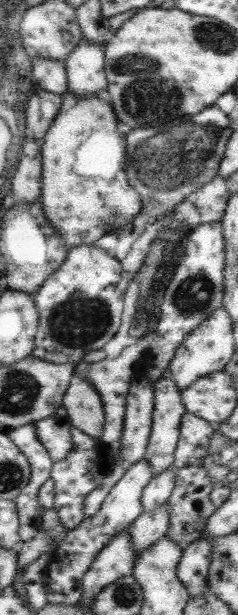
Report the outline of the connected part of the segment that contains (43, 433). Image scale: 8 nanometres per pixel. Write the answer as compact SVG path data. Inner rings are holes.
M54 414L33 422L36 436L50 453L54 462L61 461L72 450L72 436L68 419Z

